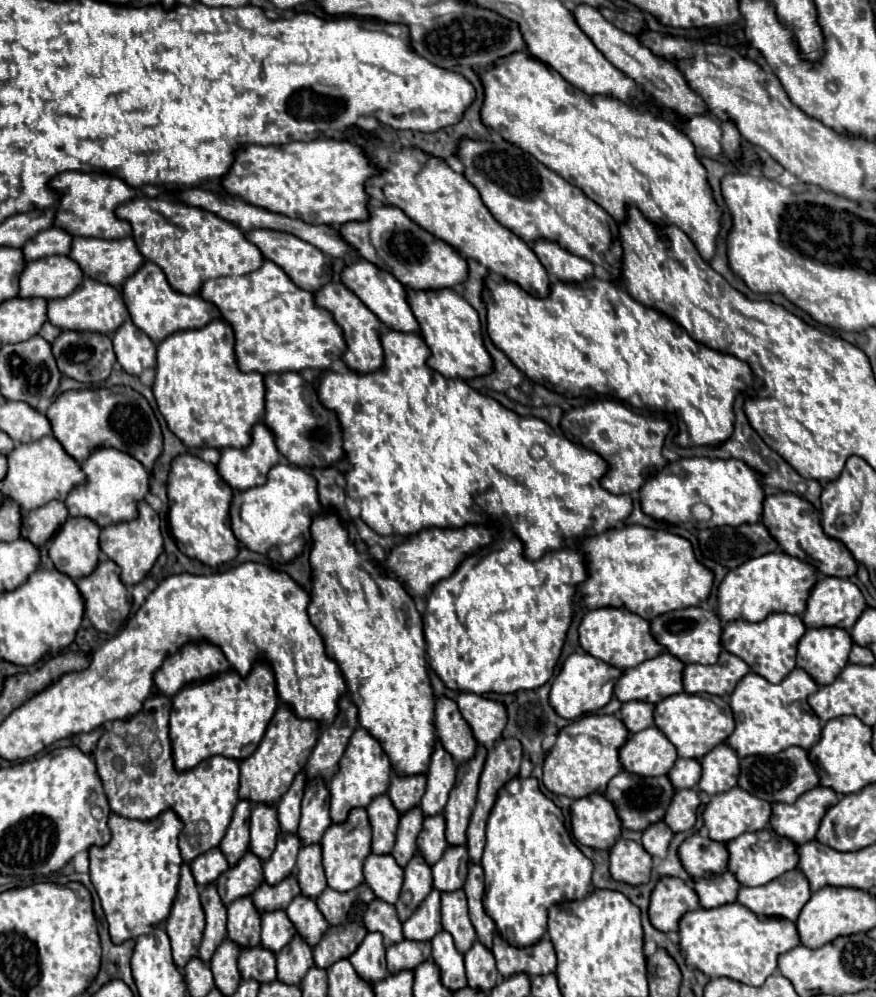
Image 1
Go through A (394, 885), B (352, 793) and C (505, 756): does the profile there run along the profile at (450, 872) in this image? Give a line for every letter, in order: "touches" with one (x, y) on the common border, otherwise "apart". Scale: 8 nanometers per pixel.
A: apart
B: apart
C: touches (467, 853)

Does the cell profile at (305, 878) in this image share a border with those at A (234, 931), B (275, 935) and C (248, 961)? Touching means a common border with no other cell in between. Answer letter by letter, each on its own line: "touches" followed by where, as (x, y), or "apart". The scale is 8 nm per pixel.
A: apart
B: apart
C: apart

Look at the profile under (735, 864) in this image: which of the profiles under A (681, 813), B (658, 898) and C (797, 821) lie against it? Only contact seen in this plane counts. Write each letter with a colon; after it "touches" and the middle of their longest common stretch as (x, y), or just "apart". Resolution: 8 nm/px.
A: apart
B: apart
C: touches (782, 835)

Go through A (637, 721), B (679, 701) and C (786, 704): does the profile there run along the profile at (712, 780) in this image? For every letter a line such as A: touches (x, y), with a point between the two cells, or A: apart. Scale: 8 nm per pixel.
A: apart
B: touches (711, 749)
C: touches (733, 750)

